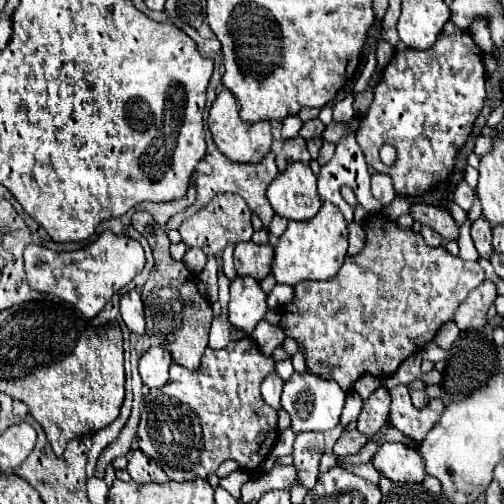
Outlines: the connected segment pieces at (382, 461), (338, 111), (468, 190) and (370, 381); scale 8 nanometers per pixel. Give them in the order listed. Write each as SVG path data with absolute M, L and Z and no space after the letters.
M383 444L373 456L373 464L393 482L423 482L425 462L415 448L405 444Z
M347 96L347 98L343 98L341 102L337 102L333 106L333 118L335 118L335 122L349 122L355 116L353 100L355 100L353 96Z
M461 182L457 188L455 188L455 204L459 204L465 212L471 210L473 202L475 202L475 190L467 184L467 182Z
M363 374L361 378L357 378L355 382L353 382L353 390L365 400L375 388L379 388L379 378L377 376L371 376L371 374Z

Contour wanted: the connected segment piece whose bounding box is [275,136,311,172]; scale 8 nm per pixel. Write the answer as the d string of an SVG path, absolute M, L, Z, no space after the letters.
M297 136L297 138L289 138L289 140L283 142L283 148L277 154L275 162L277 162L279 172L283 172L293 162L309 162L309 160L311 160L311 156L307 152L305 140L301 136Z

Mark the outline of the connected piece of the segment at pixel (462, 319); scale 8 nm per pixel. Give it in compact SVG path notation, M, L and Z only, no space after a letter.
M485 280L481 286L477 286L457 308L455 322L459 330L473 330L483 328L487 322L487 310L497 298L497 288L491 280Z

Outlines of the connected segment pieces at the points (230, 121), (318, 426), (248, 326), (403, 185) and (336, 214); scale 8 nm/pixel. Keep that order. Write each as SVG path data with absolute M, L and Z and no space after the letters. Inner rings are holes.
M221 90L213 106L209 108L209 130L213 134L217 148L233 162L251 162L251 164L261 162L261 158L265 158L265 154L271 152L273 134L271 134L269 122L257 122L257 124L243 122L239 116L237 98L233 98L229 90Z
M309 370L301 374L293 374L291 380L285 382L283 386L283 396L281 396L281 406L289 412L291 416L291 430L295 434L299 432L325 432L331 430L339 424L343 406L345 406L345 390L337 386L337 382L327 380L327 378L317 378L317 374L309 374Z
M237 276L231 282L231 300L229 300L229 320L233 328L253 334L257 322L267 314L267 294L261 290L259 282L251 276Z
M451 20L443 26L443 32L437 44L429 50L397 50L383 70L381 82L375 86L375 98L357 130L357 142L365 154L369 166L377 172L389 174L393 178L395 190L401 196L421 196L431 192L435 186L441 186L453 172L457 152L467 142L473 122L479 116L485 104L485 66L483 66L481 48L469 38L465 30L455 26ZM383 144L393 144L397 150L397 162L385 166L379 160L379 148Z
M323 202L319 214L305 222L289 222L287 230L279 238L275 246L273 258L273 276L279 284L297 284L305 280L325 280L333 278L337 270L343 266L347 256L347 238L349 230L345 218L337 206L331 202Z

